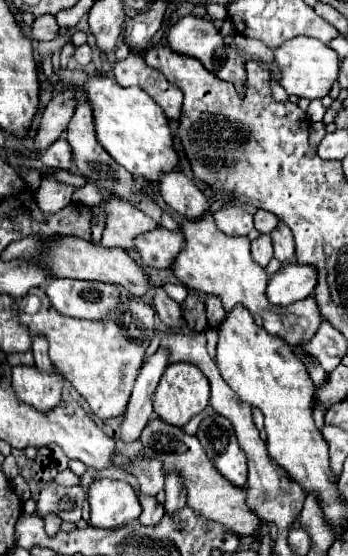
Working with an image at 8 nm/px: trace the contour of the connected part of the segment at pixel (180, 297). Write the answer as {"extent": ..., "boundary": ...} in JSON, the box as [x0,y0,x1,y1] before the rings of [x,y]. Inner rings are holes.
{"extent":[164,283,188,304],"boundary":[[[168,283],[164,285],[164,290],[168,296],[179,304],[182,304],[188,296],[188,290],[182,283]]]}

